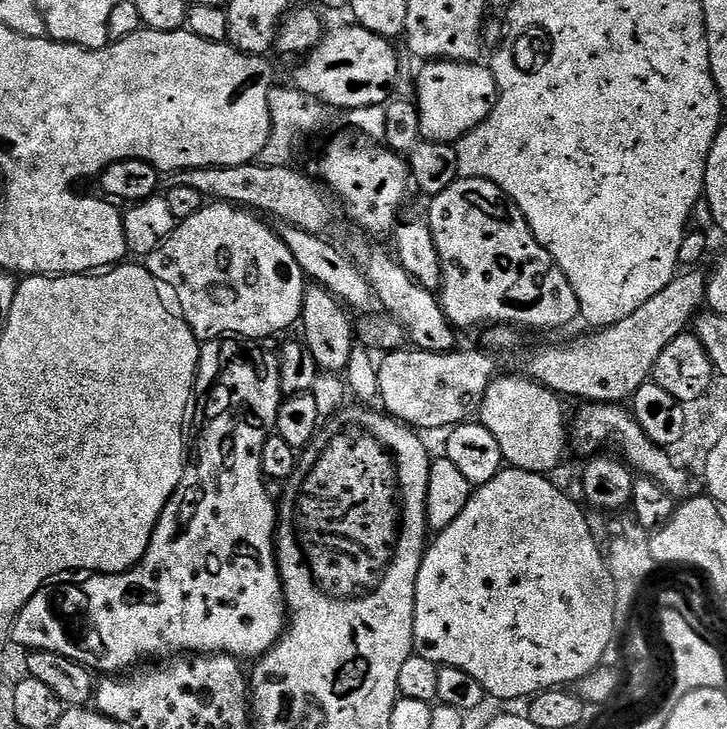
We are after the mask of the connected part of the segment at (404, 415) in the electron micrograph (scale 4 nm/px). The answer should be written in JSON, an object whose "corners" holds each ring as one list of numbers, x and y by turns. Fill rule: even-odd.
{"corners":[[468,348,465,352,455,350,453,352,423,352,419,350,397,350,387,353,384,360,379,361,377,367,377,386,379,388,379,403,383,411,394,420,399,420,416,430,424,428,451,429,457,424,463,424,469,419,468,416,477,411,490,386,490,382,498,375,496,360,487,351,479,352,476,348]]}

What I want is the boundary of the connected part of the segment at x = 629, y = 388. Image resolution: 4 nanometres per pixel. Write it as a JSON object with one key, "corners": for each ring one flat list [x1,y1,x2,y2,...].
{"corners":[[688,270,677,275,650,302,638,306,630,318,612,324,609,328,593,331,593,336,584,336,581,340,572,340,569,344,552,344,549,348,536,348,524,361,519,371,527,374,537,384,561,397,577,396,580,402,597,404,620,404,631,401,635,392,642,385,649,383,654,362,658,354,674,342,674,338,685,335,684,328,693,323,694,317,705,307,705,273,700,270]]}

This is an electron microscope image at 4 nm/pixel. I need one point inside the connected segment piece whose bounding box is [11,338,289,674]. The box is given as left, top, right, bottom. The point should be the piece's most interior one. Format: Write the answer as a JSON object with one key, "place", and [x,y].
{"place":[208,584]}

